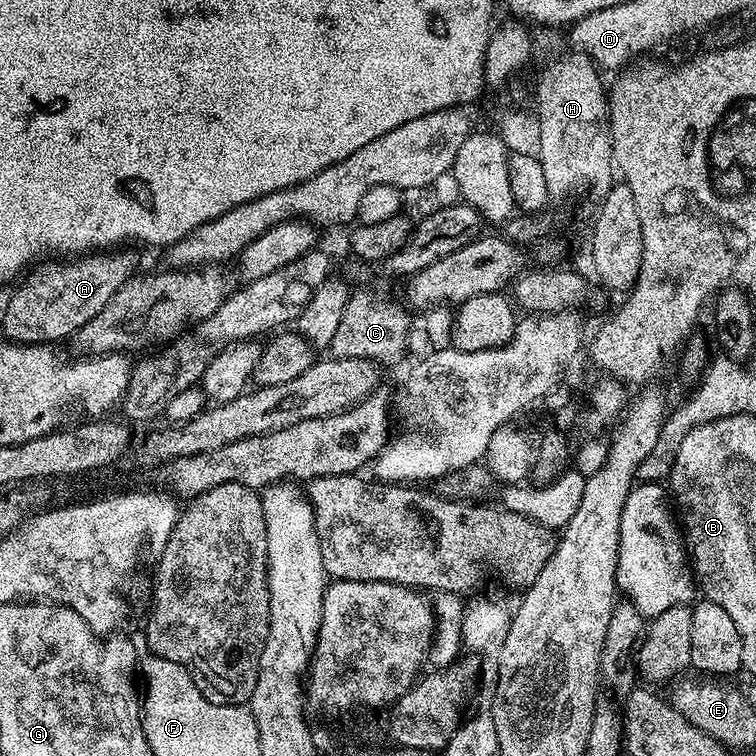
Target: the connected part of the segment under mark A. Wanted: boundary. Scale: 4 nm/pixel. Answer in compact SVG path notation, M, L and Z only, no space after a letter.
M132 250L84 254L67 262L56 262L60 264L41 263L41 268L33 276L26 280L21 279L15 285L17 288L8 300L8 313L4 316L4 324L9 328L7 339L40 346L45 342L52 342L48 340L75 336L96 314L113 303L117 290L126 281L131 280L139 269L136 268L140 264L139 258L128 251Z

